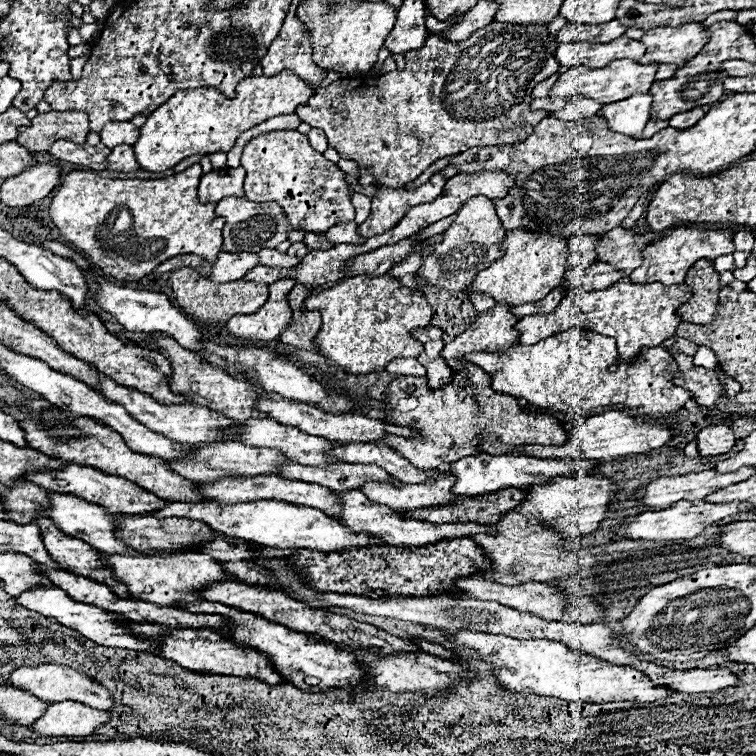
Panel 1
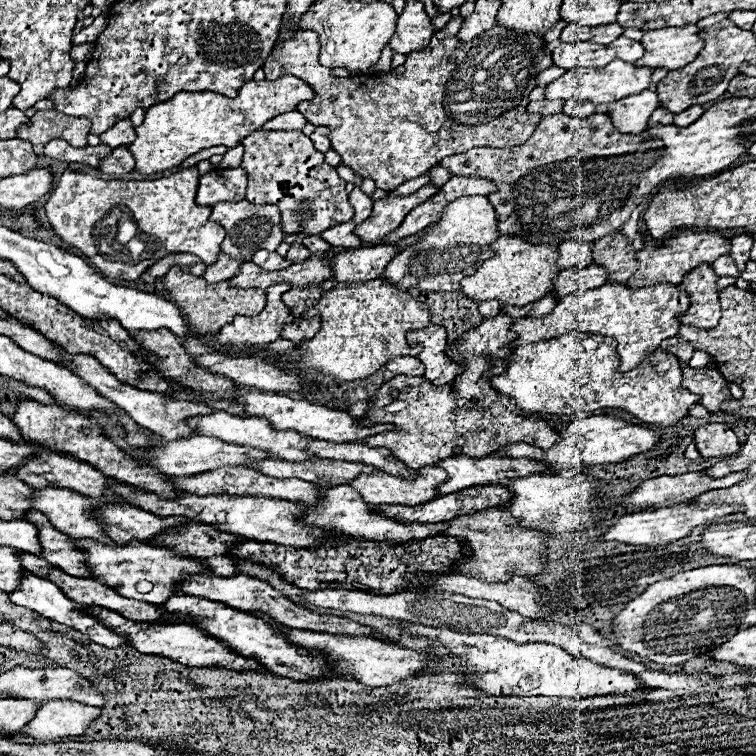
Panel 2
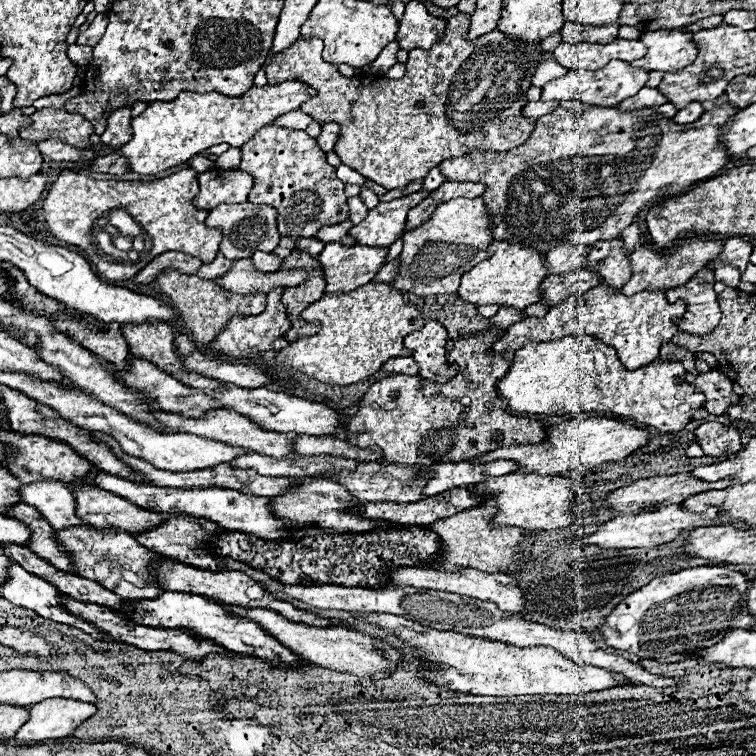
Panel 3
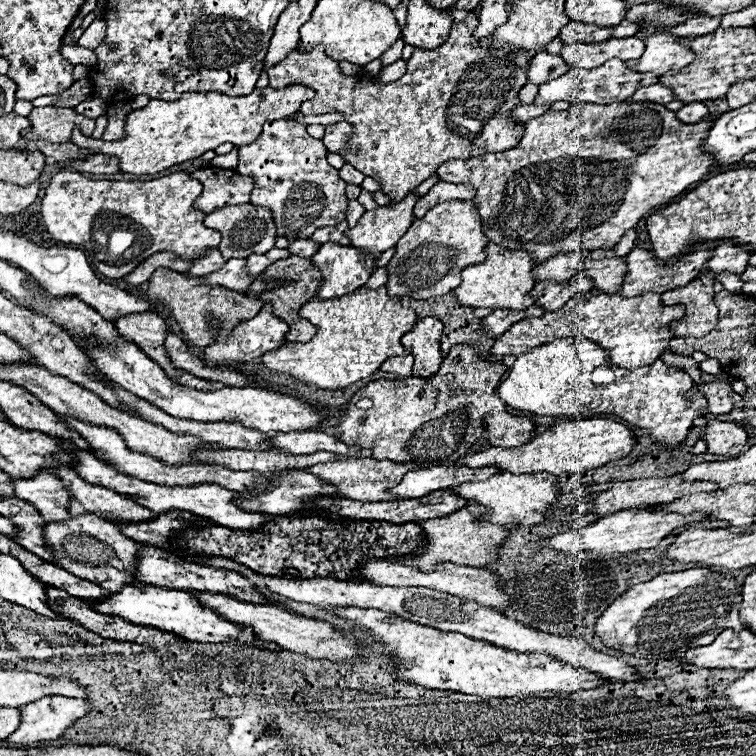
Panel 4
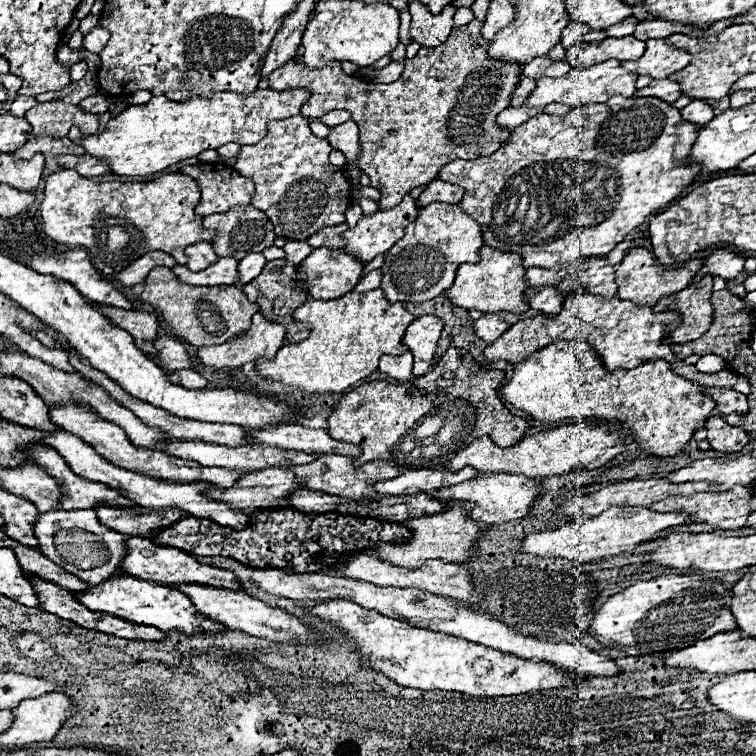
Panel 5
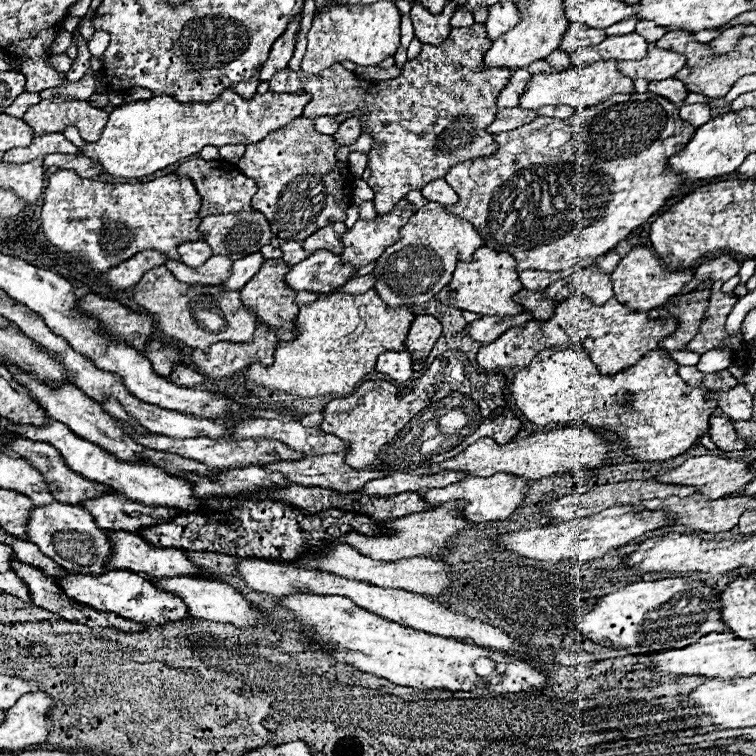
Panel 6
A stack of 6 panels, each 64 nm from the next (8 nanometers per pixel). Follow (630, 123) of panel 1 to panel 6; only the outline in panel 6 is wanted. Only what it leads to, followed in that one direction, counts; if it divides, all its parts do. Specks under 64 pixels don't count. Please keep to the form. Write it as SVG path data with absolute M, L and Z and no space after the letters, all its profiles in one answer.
M668 78L668 80L660 80L660 82L650 82L648 86L648 92L652 94L658 94L674 104L680 104L684 98L686 98L686 88L680 80L674 80L674 78Z

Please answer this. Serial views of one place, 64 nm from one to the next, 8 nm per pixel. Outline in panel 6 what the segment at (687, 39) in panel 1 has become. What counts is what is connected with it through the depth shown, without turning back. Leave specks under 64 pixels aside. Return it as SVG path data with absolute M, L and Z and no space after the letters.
M650 42L648 54L642 60L620 60L618 68L632 80L666 80L672 78L686 64L686 56L674 50L666 50Z

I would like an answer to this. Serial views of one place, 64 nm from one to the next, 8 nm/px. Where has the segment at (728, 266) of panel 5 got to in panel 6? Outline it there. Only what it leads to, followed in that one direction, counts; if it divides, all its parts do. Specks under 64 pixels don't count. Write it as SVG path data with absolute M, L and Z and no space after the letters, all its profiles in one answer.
M722 254L722 256L714 256L714 258L706 258L696 274L694 274L694 280L690 280L690 284L686 284L686 288L682 288L682 292L678 294L678 298L690 290L694 290L698 284L702 284L704 280L730 280L732 276L736 276L740 270L740 262L734 260L730 254Z

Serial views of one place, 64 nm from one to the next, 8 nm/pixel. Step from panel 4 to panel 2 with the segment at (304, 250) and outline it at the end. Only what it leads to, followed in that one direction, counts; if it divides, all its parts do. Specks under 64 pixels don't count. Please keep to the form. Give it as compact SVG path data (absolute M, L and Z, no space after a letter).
M304 236L302 244L306 244L306 248L310 248L310 252L326 252L328 248L332 248L326 240L322 240L320 236Z

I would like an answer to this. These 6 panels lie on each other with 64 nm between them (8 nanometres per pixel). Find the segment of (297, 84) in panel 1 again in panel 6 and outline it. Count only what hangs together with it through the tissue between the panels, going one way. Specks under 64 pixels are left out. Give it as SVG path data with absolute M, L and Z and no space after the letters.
M222 92L214 102L192 102L192 104L178 104L170 96L152 96L146 102L130 102L120 108L116 108L108 124L96 142L86 142L80 138L78 130L74 126L64 130L64 136L76 144L82 150L82 156L90 156L98 160L104 166L106 174L120 176L120 178L142 178L148 174L154 174L156 170L162 170L182 158L188 158L192 154L198 154L204 146L226 146L226 144L256 144L258 140L264 140L274 128L280 128L282 124L288 124L290 120L298 118L302 114L302 108L310 102L310 94L278 94L278 92L266 92L266 94L254 94L252 98L242 98L236 92Z

